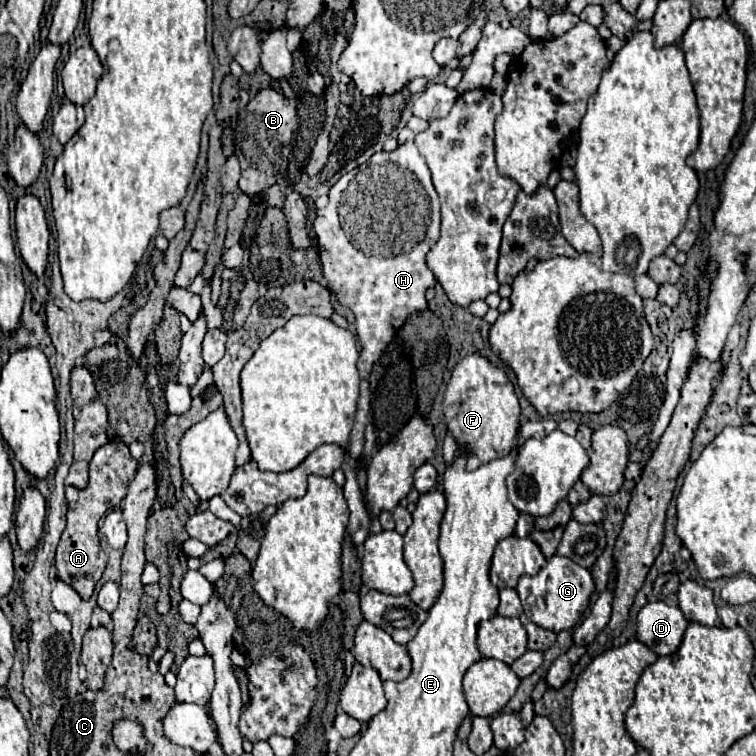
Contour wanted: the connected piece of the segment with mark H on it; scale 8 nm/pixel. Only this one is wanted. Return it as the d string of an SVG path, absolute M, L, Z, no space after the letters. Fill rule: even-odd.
M405 142L399 144L393 152L381 150L373 154L365 164L339 178L339 182L329 190L329 204L323 210L317 210L313 230L317 234L323 274L329 282L331 292L337 294L337 300L343 306L351 308L351 312L355 314L355 330L361 342L361 378L369 376L405 318L427 308L425 292L427 288L435 286L437 280L429 270L425 258L431 246L439 240L439 208L439 196L431 182L431 170L425 158L419 154L415 142Z

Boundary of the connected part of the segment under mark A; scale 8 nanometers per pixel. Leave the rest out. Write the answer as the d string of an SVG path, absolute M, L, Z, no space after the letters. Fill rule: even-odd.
M109 442L95 452L89 464L87 488L83 490L67 488L67 504L69 504L67 528L55 552L55 568L57 568L57 578L69 584L71 588L75 588L83 600L91 598L95 584L99 582L107 566L107 554L99 546L97 522L115 506L115 502L121 502L125 498L129 476L133 476L135 468L137 468L137 460L129 456L127 446L123 442Z

